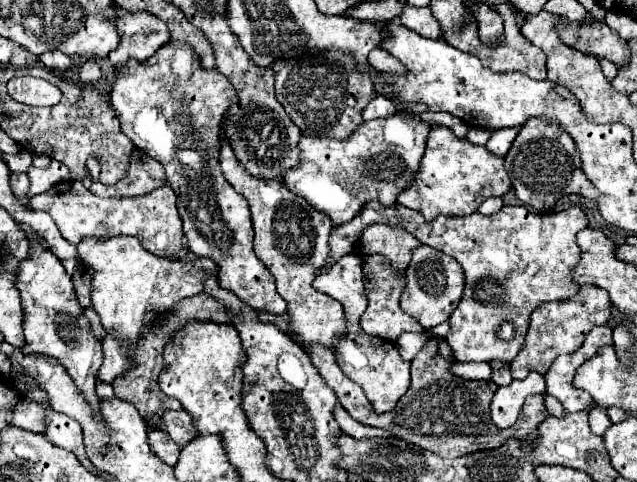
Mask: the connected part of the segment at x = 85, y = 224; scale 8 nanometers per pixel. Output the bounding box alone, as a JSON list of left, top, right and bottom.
[30,185,188,259]

